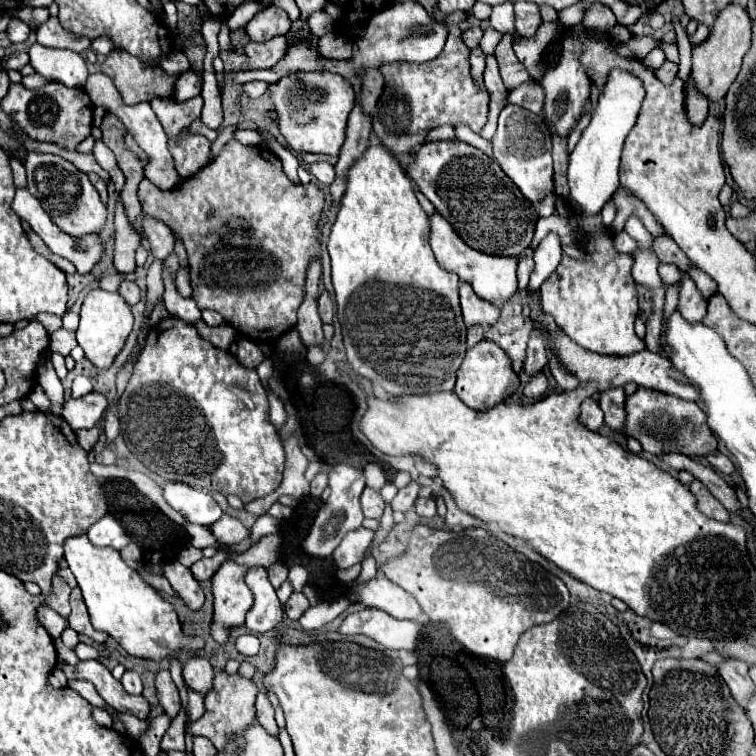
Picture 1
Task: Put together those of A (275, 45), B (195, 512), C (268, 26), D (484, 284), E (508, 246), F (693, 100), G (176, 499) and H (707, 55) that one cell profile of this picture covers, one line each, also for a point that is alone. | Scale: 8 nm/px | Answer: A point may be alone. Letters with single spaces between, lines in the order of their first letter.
A
B G
C
D
E
F
H

